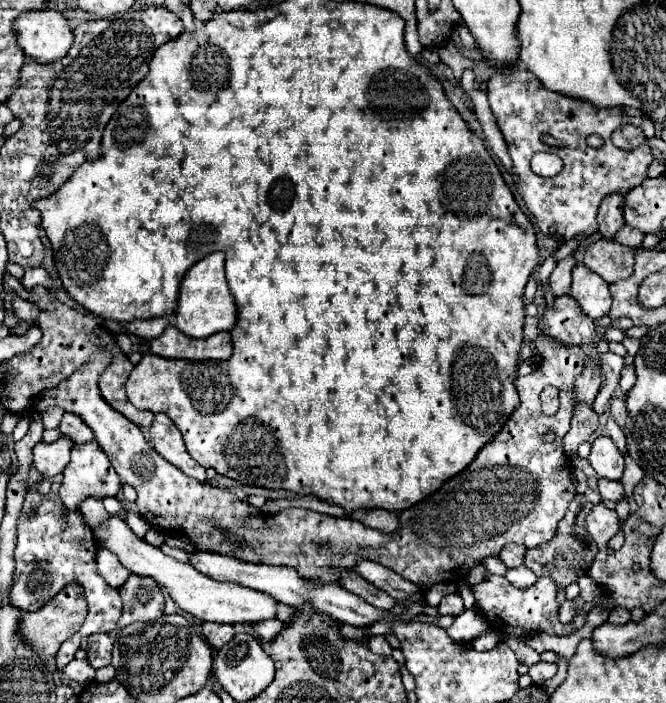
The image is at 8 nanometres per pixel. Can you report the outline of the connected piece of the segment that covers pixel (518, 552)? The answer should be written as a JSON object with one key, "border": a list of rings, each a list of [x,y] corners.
{"border":[[[507,544],[501,552],[499,552],[499,558],[503,560],[503,564],[507,568],[517,568],[523,564],[523,554],[525,554],[525,546],[519,546],[519,544]]]}

